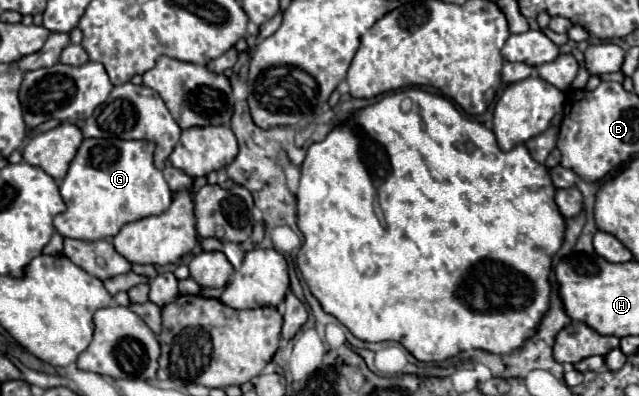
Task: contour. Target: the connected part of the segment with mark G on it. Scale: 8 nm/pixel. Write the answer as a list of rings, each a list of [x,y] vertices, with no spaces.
[[[120,138],[84,140],[74,160],[70,162],[66,178],[60,182],[60,194],[66,204],[66,210],[54,218],[54,228],[66,238],[88,242],[114,238],[124,224],[152,214],[162,214],[172,202],[172,190],[168,188],[162,170],[154,166],[154,144],[144,140],[120,140]]]

